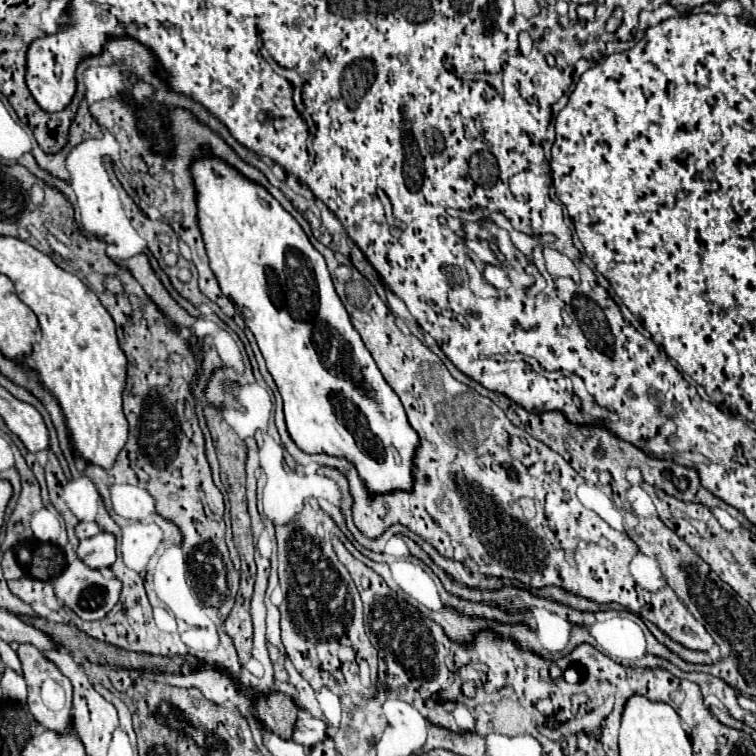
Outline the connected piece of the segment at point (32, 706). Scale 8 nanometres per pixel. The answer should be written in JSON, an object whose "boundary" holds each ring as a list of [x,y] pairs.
{"boundary":[[[21,644],[17,654],[21,660],[23,676],[29,690],[27,706],[31,714],[43,728],[51,728],[59,732],[65,730],[71,722],[71,682],[67,680],[67,676],[63,676],[63,672],[59,672],[59,668],[55,668],[55,664],[51,664],[51,660],[45,658],[45,654],[39,648],[31,644]]]}

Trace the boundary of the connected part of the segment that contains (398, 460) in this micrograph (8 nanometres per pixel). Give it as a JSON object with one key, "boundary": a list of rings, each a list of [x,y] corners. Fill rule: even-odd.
{"boundary":[[[217,156],[195,158],[191,162],[191,180],[195,180],[197,220],[211,270],[223,294],[239,308],[259,344],[267,370],[281,392],[287,430],[295,444],[309,454],[327,452],[347,458],[355,464],[371,494],[387,494],[399,488],[409,490],[411,458],[419,444],[417,432],[407,422],[399,396],[385,382],[361,336],[349,322],[349,314],[333,288],[325,258],[265,186],[249,180],[225,160]]]}

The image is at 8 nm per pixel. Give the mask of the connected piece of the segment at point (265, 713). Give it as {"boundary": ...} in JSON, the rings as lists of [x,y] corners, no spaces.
{"boundary":[[[275,692],[267,700],[259,700],[255,710],[259,720],[267,728],[271,728],[271,732],[283,736],[283,740],[291,740],[291,732],[295,728],[295,716],[299,714],[299,708],[289,696]]]}

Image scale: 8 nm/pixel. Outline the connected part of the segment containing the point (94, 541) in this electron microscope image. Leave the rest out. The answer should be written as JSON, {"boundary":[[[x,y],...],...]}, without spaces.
{"boundary":[[[99,532],[99,536],[87,538],[79,544],[77,556],[89,568],[105,568],[115,562],[115,536],[111,532]]]}

